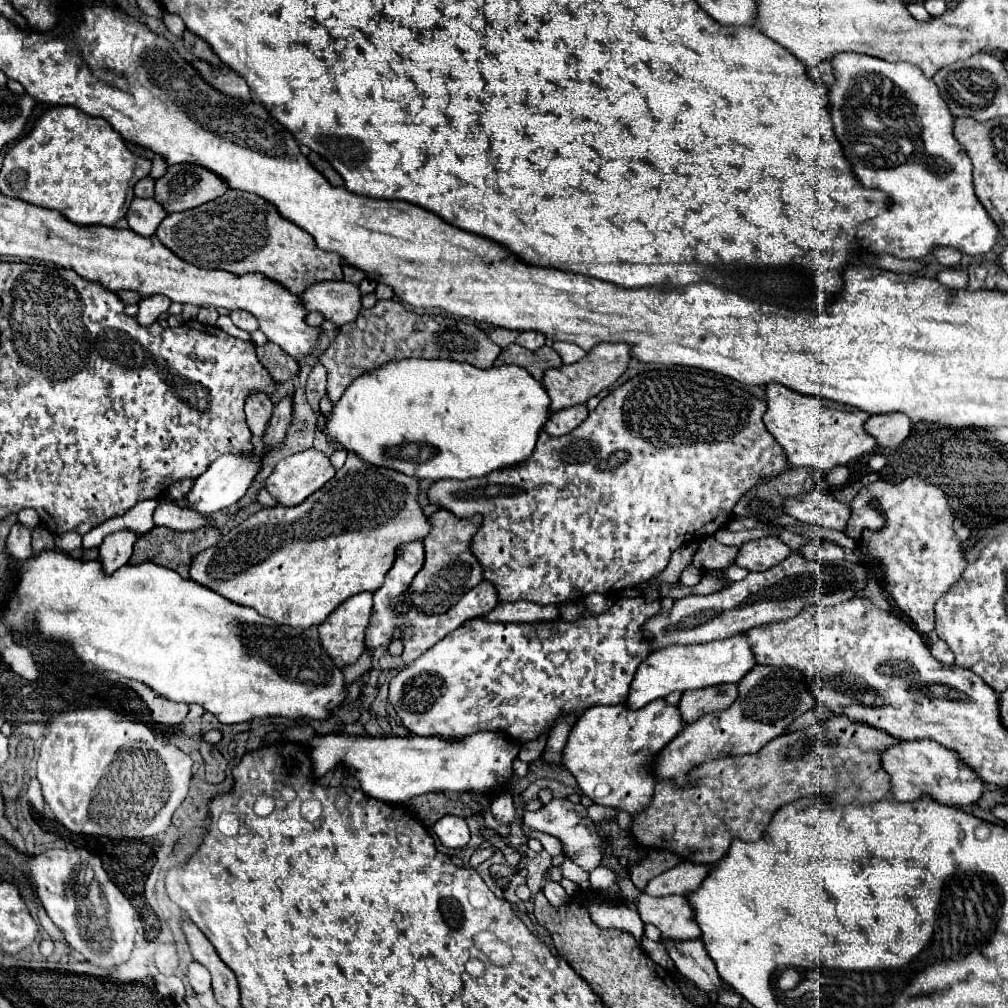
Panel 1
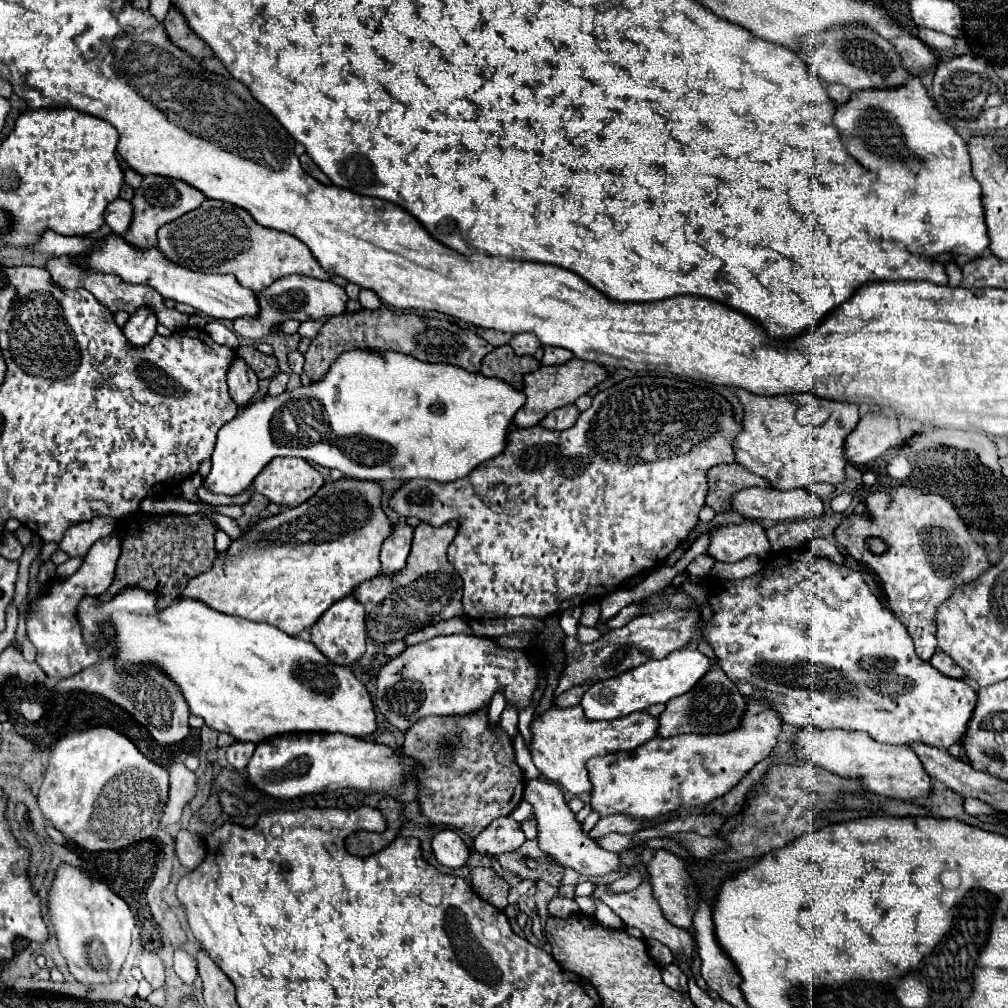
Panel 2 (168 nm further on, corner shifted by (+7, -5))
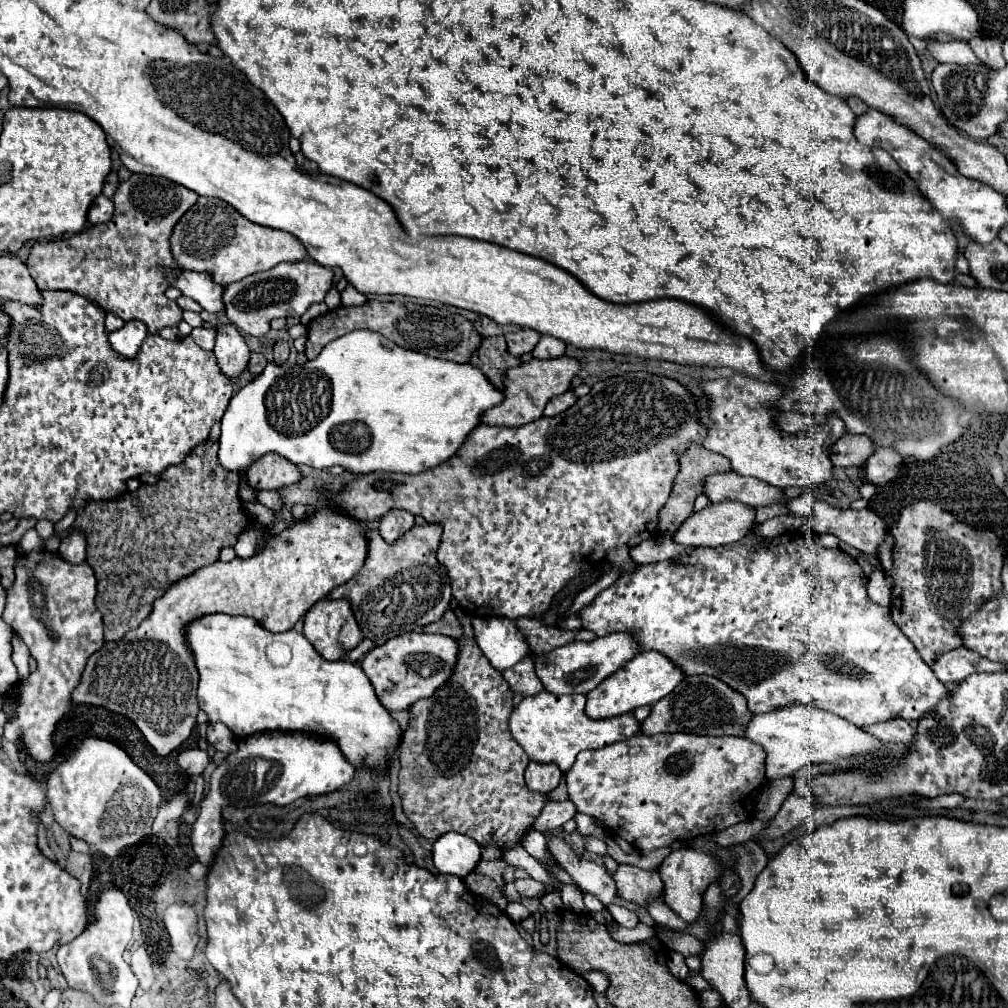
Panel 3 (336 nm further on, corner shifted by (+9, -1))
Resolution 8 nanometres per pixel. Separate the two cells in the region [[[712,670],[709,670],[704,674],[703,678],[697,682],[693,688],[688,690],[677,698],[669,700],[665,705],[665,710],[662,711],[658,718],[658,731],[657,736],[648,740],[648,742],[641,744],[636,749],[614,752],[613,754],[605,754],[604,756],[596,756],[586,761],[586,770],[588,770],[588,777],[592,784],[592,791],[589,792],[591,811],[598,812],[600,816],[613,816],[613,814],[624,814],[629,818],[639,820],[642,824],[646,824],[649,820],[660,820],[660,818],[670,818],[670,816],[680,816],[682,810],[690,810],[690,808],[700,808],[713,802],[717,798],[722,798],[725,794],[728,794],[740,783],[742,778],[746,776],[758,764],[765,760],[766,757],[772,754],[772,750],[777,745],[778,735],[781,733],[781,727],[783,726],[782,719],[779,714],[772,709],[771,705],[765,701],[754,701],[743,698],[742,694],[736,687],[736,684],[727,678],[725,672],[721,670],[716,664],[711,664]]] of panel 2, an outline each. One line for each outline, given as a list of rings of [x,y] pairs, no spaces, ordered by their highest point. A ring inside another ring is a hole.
[[[711,664],[711,666],[712,670],[704,674],[703,678],[700,678],[700,681],[687,693],[667,702],[665,710],[658,718],[657,735],[669,738],[681,734],[724,734],[740,728],[742,718],[746,713],[746,699],[723,670],[716,664]]]
[[[746,699],[746,703],[746,713],[737,730],[711,735],[681,734],[669,738],[657,735],[636,749],[590,758],[586,761],[586,770],[592,784],[589,792],[592,796],[589,803],[591,811],[598,812],[600,816],[624,814],[646,824],[649,820],[680,816],[682,810],[706,806],[728,794],[756,764],[772,754],[783,726],[779,714],[769,703],[750,699]]]

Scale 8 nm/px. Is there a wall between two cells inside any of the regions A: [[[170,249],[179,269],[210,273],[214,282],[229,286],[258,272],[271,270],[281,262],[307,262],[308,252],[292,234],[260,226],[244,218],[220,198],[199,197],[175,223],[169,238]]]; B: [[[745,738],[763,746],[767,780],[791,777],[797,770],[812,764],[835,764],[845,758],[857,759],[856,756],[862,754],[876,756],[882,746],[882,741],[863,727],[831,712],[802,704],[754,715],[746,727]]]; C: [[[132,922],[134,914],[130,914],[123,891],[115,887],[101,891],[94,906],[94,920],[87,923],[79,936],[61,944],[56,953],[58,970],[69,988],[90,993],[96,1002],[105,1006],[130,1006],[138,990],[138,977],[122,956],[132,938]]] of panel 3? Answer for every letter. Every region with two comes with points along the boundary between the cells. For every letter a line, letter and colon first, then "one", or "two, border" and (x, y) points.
A: one
B: one
C: one

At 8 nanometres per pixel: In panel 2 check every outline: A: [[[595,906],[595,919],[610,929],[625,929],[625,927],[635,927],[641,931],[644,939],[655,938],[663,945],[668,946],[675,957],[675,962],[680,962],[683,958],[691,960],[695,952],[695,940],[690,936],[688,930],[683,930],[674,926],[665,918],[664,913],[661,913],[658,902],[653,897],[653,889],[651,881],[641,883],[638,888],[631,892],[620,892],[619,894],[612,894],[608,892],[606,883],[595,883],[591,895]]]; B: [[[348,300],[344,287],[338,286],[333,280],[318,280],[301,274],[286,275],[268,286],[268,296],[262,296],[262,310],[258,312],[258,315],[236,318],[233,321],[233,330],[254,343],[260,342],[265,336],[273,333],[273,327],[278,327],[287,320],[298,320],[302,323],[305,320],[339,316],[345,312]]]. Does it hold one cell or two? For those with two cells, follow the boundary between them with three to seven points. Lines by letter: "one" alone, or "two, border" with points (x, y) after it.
A: two, border (593, 899), (605, 903), (623, 921), (625, 926)
B: one

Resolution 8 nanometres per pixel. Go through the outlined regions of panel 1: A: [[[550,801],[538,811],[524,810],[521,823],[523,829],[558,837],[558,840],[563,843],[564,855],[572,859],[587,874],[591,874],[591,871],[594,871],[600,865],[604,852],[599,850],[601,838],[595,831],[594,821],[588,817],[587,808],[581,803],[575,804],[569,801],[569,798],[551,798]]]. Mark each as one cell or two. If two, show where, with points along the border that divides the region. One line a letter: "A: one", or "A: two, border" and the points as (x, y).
A: one

